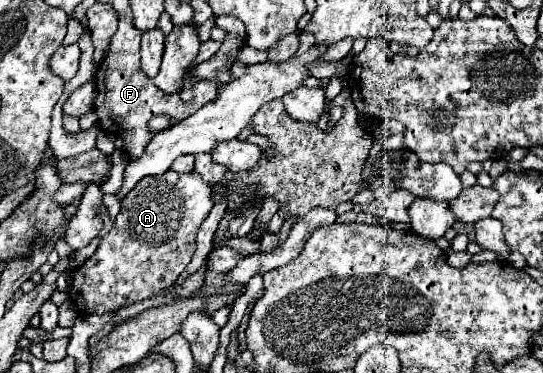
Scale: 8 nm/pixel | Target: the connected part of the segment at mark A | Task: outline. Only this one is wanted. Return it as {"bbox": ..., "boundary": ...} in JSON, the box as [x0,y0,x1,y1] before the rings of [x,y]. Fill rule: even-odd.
{"bbox":[70,170,212,314],"boundary":[[[168,170],[162,176],[142,178],[122,200],[120,214],[98,250],[70,276],[70,300],[82,314],[106,314],[152,298],[172,286],[186,270],[196,250],[200,224],[212,210],[212,188],[196,174]]]}

